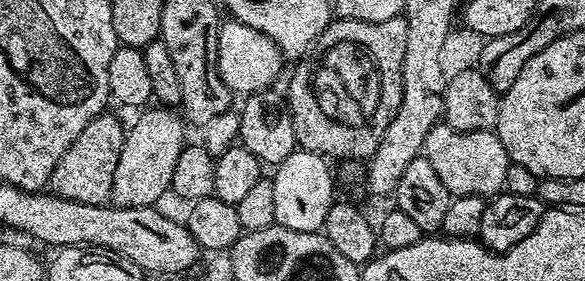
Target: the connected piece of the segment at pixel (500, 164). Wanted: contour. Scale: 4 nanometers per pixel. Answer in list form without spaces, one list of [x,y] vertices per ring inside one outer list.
[[[438,123],[430,127],[424,140],[422,155],[432,164],[438,179],[442,179],[446,191],[453,197],[478,195],[491,199],[504,189],[510,162],[506,155],[506,147],[502,147],[498,135],[491,129],[454,131],[454,127]]]

